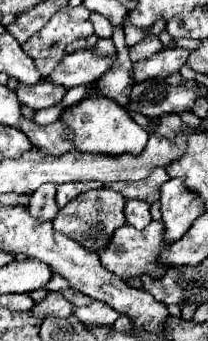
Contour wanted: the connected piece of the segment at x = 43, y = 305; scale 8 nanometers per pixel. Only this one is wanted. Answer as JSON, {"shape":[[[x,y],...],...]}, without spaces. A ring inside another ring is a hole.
{"shape":[[[48,293],[30,311],[32,311],[34,317],[46,319],[46,317],[70,317],[72,315],[72,309],[74,307],[60,293]]]}

